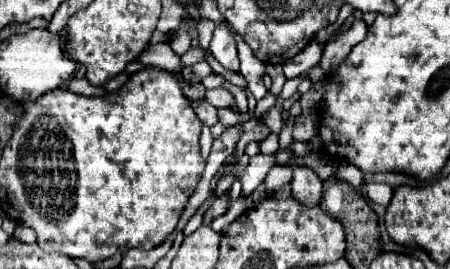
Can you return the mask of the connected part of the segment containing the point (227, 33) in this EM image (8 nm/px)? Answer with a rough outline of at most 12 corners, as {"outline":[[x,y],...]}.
{"outline":[[216,25],[210,51],[228,71],[240,69],[234,31]]}

